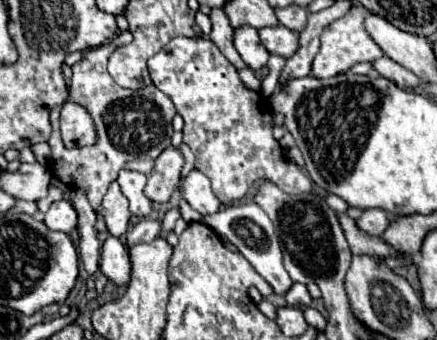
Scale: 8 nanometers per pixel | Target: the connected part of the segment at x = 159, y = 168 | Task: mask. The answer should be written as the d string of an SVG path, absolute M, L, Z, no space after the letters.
M173 146L165 148L159 154L153 172L147 176L145 196L157 204L169 202L173 190L177 188L177 184L181 180L183 164L185 164L185 158L177 148L173 148Z

